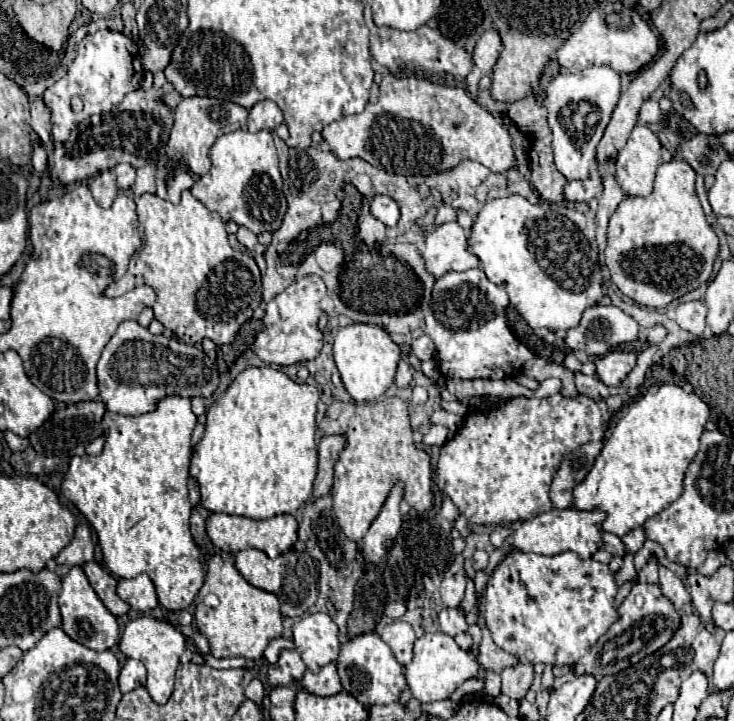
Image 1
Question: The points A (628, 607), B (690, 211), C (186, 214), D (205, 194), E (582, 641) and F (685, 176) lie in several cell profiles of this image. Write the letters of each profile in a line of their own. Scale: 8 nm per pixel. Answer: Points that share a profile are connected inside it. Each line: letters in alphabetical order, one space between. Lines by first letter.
A
B F
C
D
E

